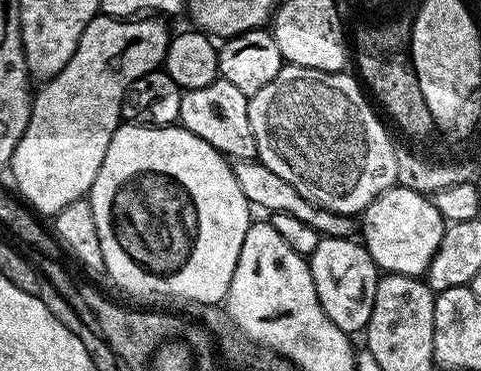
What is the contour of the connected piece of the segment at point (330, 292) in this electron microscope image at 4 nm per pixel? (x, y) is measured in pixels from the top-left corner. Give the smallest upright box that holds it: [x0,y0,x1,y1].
[309,237,381,336]

